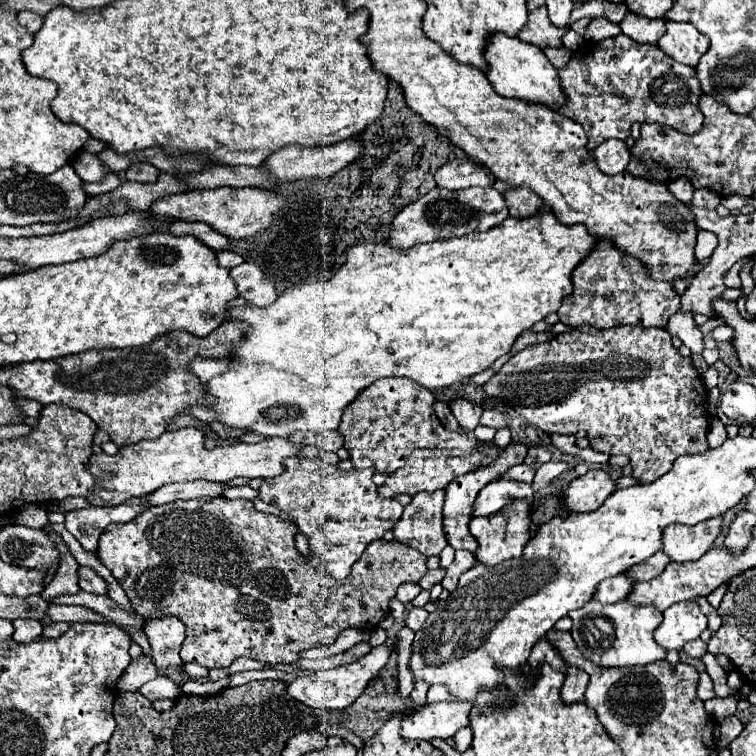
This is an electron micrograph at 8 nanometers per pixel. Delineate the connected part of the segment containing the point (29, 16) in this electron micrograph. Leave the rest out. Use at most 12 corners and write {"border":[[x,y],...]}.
{"border":[[33,11],[17,15],[19,25],[29,33],[37,33],[43,17]]}

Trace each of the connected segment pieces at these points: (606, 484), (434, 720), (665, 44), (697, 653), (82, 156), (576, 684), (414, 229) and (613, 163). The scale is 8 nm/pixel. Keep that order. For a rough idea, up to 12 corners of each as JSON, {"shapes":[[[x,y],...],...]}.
{"shapes":[[[607,471],[569,481],[561,501],[569,513],[591,513],[615,491]],[[473,701],[427,703],[403,719],[405,739],[447,739],[469,725]],[[667,21],[657,47],[695,67],[709,39],[691,23]],[[701,639],[683,645],[683,651],[691,657],[701,657],[707,645]],[[81,151],[73,169],[85,181],[99,181],[105,167],[97,155]],[[569,667],[561,699],[563,703],[583,701],[589,675]],[[495,187],[431,189],[389,225],[387,245],[489,231],[509,217]],[[609,139],[593,149],[607,175],[625,171],[627,143]]]}

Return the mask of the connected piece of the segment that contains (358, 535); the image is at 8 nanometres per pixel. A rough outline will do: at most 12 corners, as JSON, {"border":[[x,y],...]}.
{"border":[[289,457],[259,499],[347,579],[403,505],[375,469]]}

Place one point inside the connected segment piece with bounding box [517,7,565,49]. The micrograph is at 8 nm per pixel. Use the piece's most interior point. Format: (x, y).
(540, 31)

